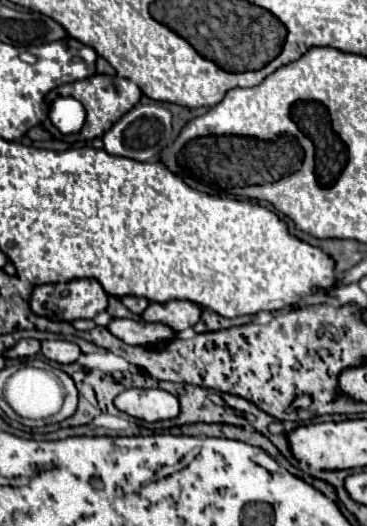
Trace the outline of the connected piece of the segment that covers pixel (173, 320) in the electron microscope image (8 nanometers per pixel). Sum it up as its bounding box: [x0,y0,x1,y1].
[142,301,200,331]

